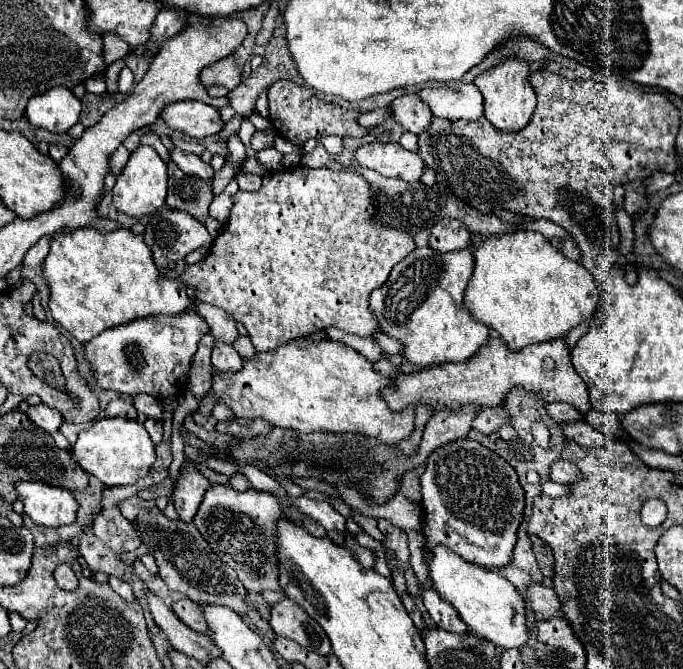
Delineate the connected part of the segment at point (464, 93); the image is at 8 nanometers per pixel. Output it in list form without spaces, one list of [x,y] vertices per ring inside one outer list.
[[[473,83],[421,89],[419,99],[429,105],[433,117],[441,119],[479,119],[483,115],[483,97]]]

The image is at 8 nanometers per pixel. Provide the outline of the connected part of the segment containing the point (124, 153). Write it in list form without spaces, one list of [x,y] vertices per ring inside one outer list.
[[[123,145],[113,153],[113,163],[111,163],[111,173],[121,173],[121,169],[127,165],[127,161],[129,161],[129,155],[131,155],[131,151],[129,149],[125,149]]]

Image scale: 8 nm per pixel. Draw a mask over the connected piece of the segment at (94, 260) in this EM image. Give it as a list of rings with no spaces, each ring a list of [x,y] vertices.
[[[93,225],[79,227],[71,233],[55,233],[49,241],[49,255],[43,261],[43,279],[49,285],[49,309],[57,323],[61,323],[79,343],[85,343],[99,335],[103,329],[127,323],[137,317],[149,315],[177,315],[187,311],[193,303],[181,281],[163,279],[153,263],[149,247],[143,243],[143,235],[119,227],[115,231],[103,233]]]

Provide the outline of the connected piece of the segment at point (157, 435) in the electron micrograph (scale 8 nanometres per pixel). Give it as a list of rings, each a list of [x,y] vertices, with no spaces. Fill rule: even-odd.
[[[147,419],[145,421],[145,429],[151,435],[151,441],[155,445],[159,445],[161,443],[161,437],[163,437],[163,423],[161,421],[155,421],[155,419]]]

